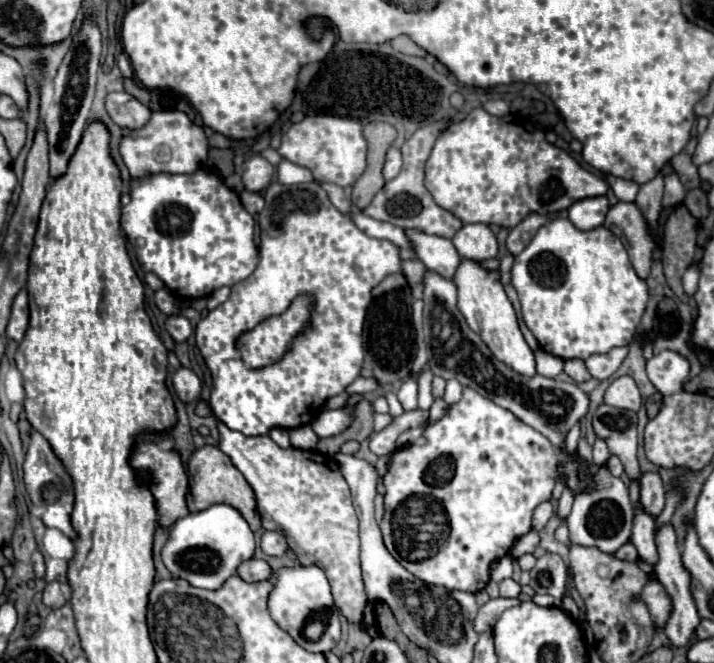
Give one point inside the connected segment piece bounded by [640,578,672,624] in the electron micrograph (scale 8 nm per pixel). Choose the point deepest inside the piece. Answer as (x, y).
(653, 594)

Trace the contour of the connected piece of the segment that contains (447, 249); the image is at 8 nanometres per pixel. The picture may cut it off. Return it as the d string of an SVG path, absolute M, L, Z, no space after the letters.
M408 228L404 232L406 232L418 260L422 260L430 270L438 270L438 274L442 274L444 278L454 276L460 256L454 250L452 240L442 238L442 236L430 236L416 228Z

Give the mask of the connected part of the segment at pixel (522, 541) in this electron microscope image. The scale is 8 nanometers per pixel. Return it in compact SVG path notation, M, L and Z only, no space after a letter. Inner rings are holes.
M530 530L528 534L524 534L522 538L518 538L518 542L514 544L514 548L512 548L512 556L514 558L520 558L522 554L532 554L536 548L538 548L538 544L540 544L540 534L538 534L538 530Z

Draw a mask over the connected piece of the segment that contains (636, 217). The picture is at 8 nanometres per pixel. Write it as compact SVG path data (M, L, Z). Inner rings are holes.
M618 202L606 214L604 226L622 238L622 244L628 250L630 262L640 278L646 278L652 268L652 252L656 242L652 238L652 230L642 210L636 204Z

